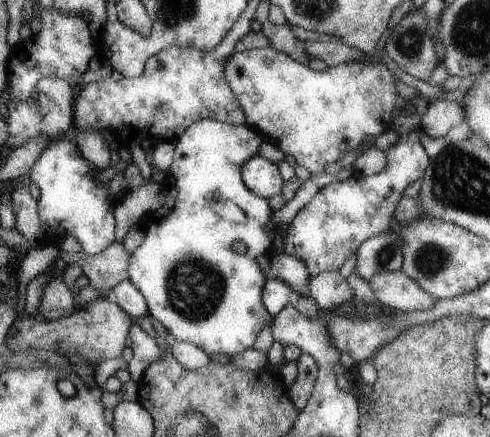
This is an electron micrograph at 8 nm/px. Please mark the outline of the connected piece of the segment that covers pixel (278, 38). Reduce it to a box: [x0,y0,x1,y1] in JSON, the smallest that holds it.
[260,22,310,65]

